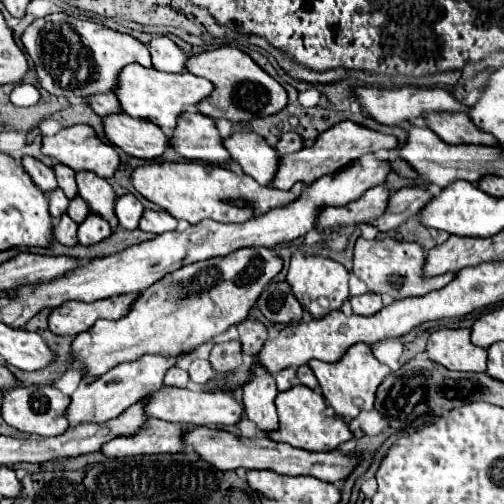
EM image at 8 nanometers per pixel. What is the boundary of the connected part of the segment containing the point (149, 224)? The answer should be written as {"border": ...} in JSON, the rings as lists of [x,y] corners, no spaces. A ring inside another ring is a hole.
{"border":[[[144,211],[142,215],[142,221],[140,221],[140,229],[142,231],[148,231],[148,233],[154,233],[154,235],[160,235],[164,231],[174,231],[178,225],[178,221],[168,215],[166,211]]]}

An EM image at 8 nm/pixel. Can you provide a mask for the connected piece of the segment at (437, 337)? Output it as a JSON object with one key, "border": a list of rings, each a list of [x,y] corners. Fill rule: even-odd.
{"border":[[[438,329],[426,343],[428,359],[452,371],[482,373],[486,369],[486,349],[470,343],[470,329]]]}

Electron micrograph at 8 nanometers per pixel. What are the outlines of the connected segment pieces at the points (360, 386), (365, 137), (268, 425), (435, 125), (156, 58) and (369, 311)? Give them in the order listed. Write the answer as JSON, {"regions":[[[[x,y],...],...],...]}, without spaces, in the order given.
{"regions":[[[[364,343],[352,345],[344,353],[344,359],[340,359],[336,363],[324,363],[324,361],[312,359],[312,363],[308,363],[308,367],[314,371],[328,405],[336,411],[336,415],[340,415],[344,419],[358,417],[358,413],[362,409],[368,409],[368,411],[374,409],[374,393],[376,393],[378,385],[384,381],[384,377],[390,373],[390,369],[384,363],[380,363],[372,355],[372,349]]],[[[342,121],[342,123],[338,123],[336,127],[324,131],[324,133],[314,141],[314,145],[304,147],[302,151],[292,153],[292,155],[280,155],[280,169],[276,171],[276,175],[274,175],[274,179],[272,179],[272,183],[270,183],[268,187],[290,191],[296,181],[302,181],[304,185],[310,185],[310,183],[318,181],[320,177],[330,175],[330,173],[334,173],[334,171],[346,167],[350,161],[358,159],[360,155],[376,153],[376,151],[380,151],[380,149],[396,149],[396,147],[398,147],[398,141],[396,141],[396,137],[392,137],[392,135],[382,135],[382,133],[378,133],[378,131],[360,127],[360,125],[352,123],[352,121]]],[[[256,363],[252,371],[256,371],[252,373],[252,383],[246,383],[242,387],[246,417],[256,423],[258,431],[272,433],[278,429],[278,413],[274,405],[274,399],[278,395],[276,383],[274,377],[260,367],[260,363]]],[[[442,111],[442,113],[428,113],[422,117],[426,119],[428,127],[450,145],[460,145],[460,143],[490,145],[490,141],[494,141],[492,135],[478,131],[466,113]]],[[[154,37],[148,43],[150,55],[152,55],[152,67],[158,71],[166,71],[166,73],[182,73],[186,71],[186,59],[188,55],[182,53],[182,49],[172,43],[168,37]]],[[[366,293],[366,295],[360,295],[360,297],[352,297],[350,305],[352,305],[352,311],[356,315],[374,315],[376,311],[380,311],[384,307],[380,295],[376,295],[376,293]]]]}

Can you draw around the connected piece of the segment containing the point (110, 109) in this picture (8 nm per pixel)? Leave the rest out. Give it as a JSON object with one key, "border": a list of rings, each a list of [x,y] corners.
{"border":[[[100,93],[100,95],[90,95],[86,97],[90,109],[96,113],[96,115],[110,115],[110,113],[118,113],[120,111],[120,105],[116,101],[116,95],[114,93]]]}

